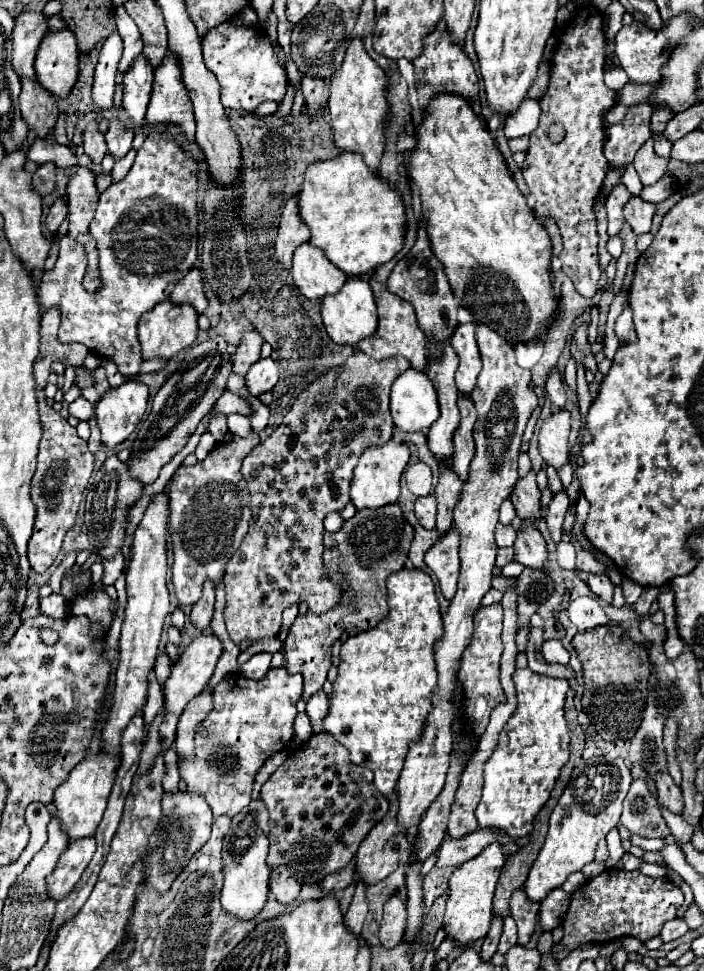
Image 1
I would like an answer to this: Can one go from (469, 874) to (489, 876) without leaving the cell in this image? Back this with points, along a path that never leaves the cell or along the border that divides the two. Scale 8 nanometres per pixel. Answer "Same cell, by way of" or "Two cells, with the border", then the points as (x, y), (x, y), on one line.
Same cell, by way of (479, 877)

